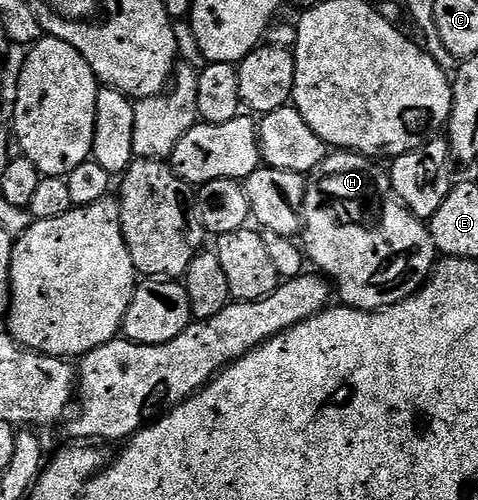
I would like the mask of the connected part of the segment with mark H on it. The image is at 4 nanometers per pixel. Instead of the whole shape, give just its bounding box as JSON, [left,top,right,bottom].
[301,151,437,311]

